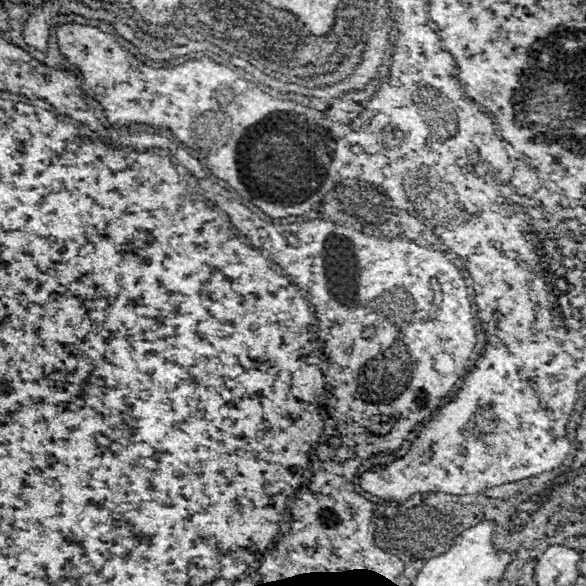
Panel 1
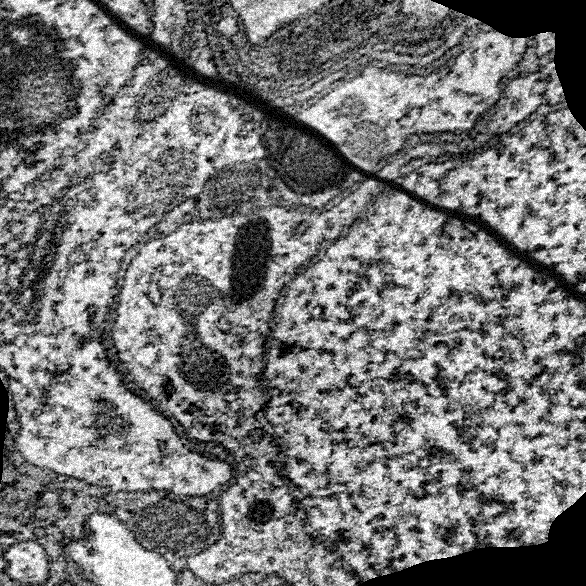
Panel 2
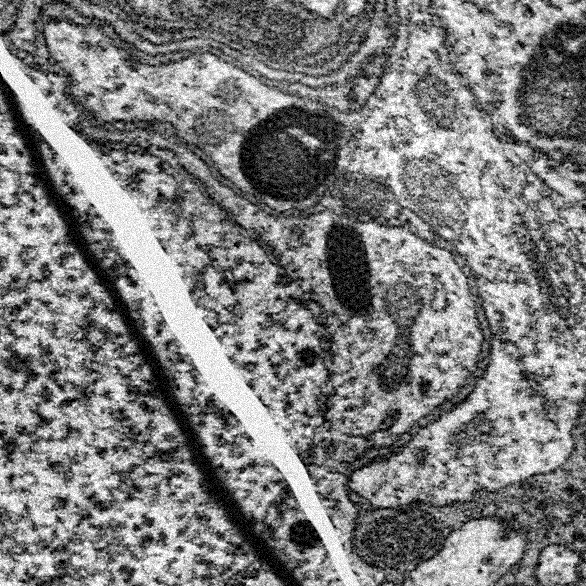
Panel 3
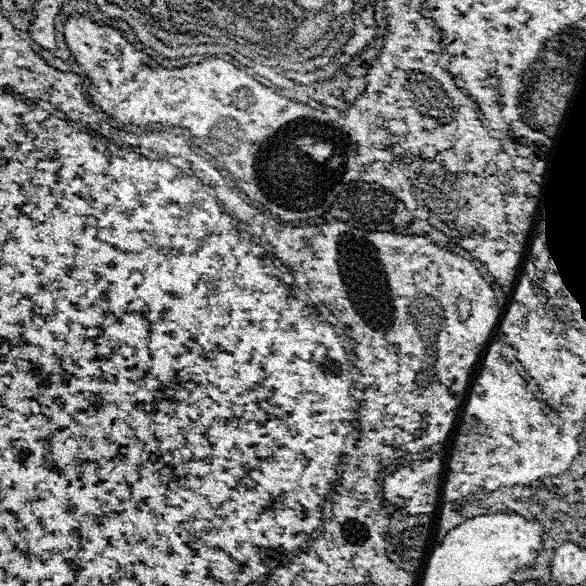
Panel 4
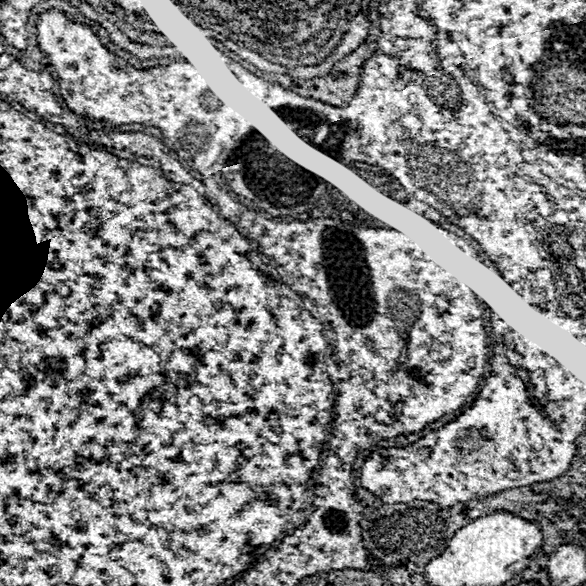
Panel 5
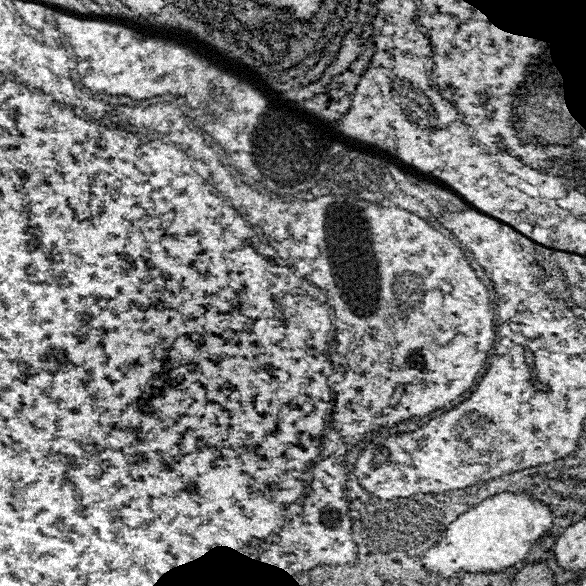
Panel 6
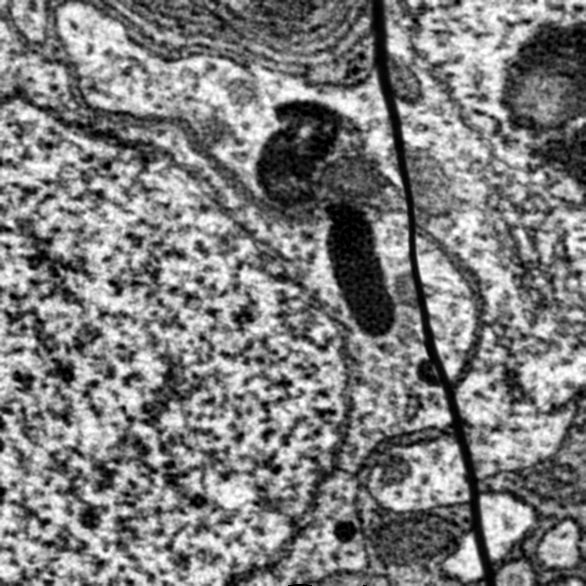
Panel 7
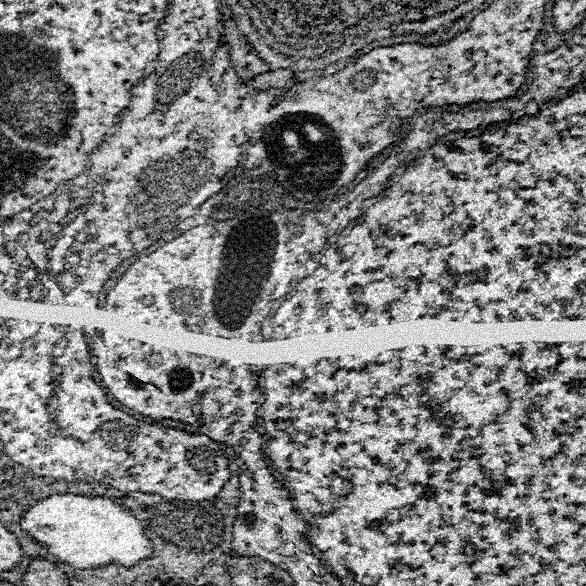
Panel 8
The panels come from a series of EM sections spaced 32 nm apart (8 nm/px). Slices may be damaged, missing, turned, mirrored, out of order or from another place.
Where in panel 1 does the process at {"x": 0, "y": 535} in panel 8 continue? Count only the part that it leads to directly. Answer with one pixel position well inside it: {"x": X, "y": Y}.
{"x": 558, "y": 568}

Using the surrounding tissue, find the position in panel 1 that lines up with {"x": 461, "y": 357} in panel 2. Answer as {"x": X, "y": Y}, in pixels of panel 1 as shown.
{"x": 128, "y": 364}

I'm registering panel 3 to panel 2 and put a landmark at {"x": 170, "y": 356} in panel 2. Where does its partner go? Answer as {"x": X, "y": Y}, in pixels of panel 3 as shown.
{"x": 421, "y": 363}

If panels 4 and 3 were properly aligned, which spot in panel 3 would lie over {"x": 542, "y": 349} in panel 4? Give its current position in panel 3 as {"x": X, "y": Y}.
{"x": 544, "y": 345}

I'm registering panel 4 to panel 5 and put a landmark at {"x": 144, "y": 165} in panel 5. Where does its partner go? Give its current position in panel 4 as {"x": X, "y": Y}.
{"x": 173, "y": 164}

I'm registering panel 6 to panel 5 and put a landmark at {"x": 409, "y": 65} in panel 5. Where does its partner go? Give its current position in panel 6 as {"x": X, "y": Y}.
{"x": 406, "y": 83}

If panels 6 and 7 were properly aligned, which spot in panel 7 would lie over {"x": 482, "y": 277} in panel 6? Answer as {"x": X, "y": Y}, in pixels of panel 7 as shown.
{"x": 465, "y": 278}

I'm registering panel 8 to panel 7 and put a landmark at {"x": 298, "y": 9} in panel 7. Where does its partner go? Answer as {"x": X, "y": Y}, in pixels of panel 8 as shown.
{"x": 304, "y": 18}

